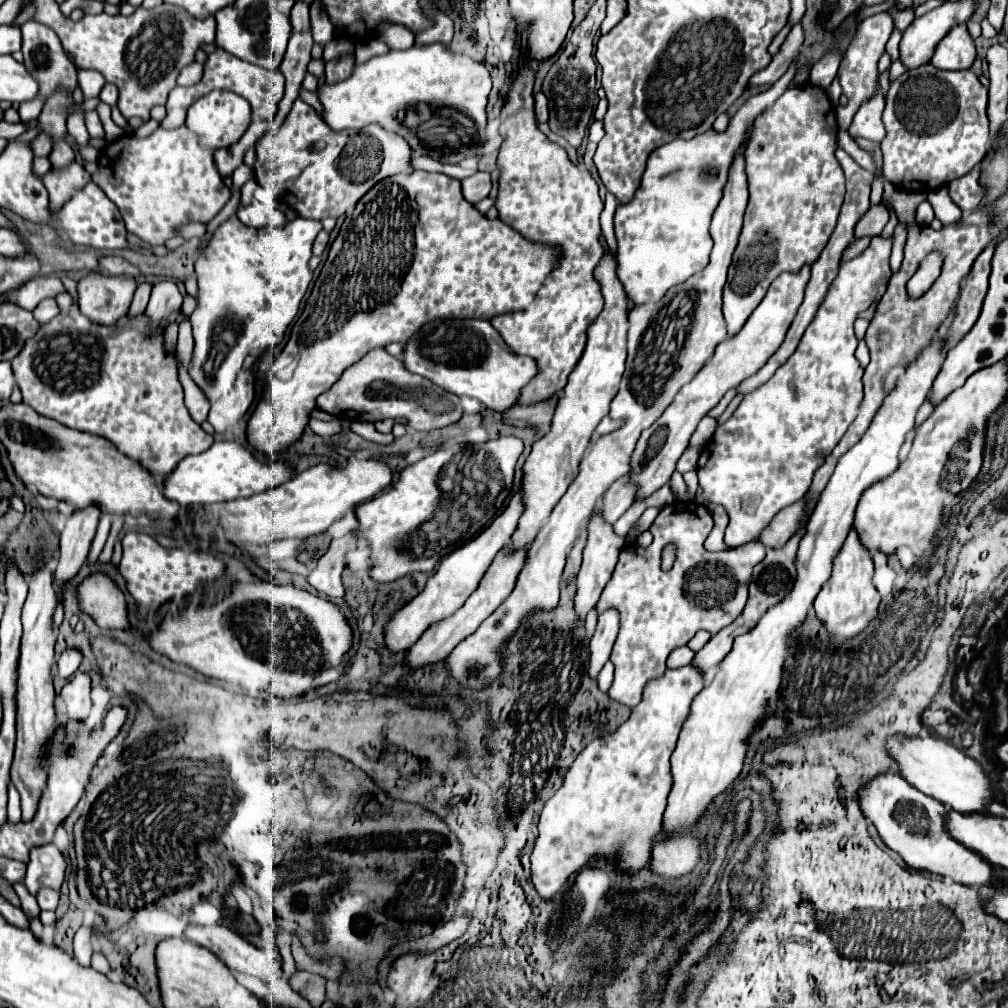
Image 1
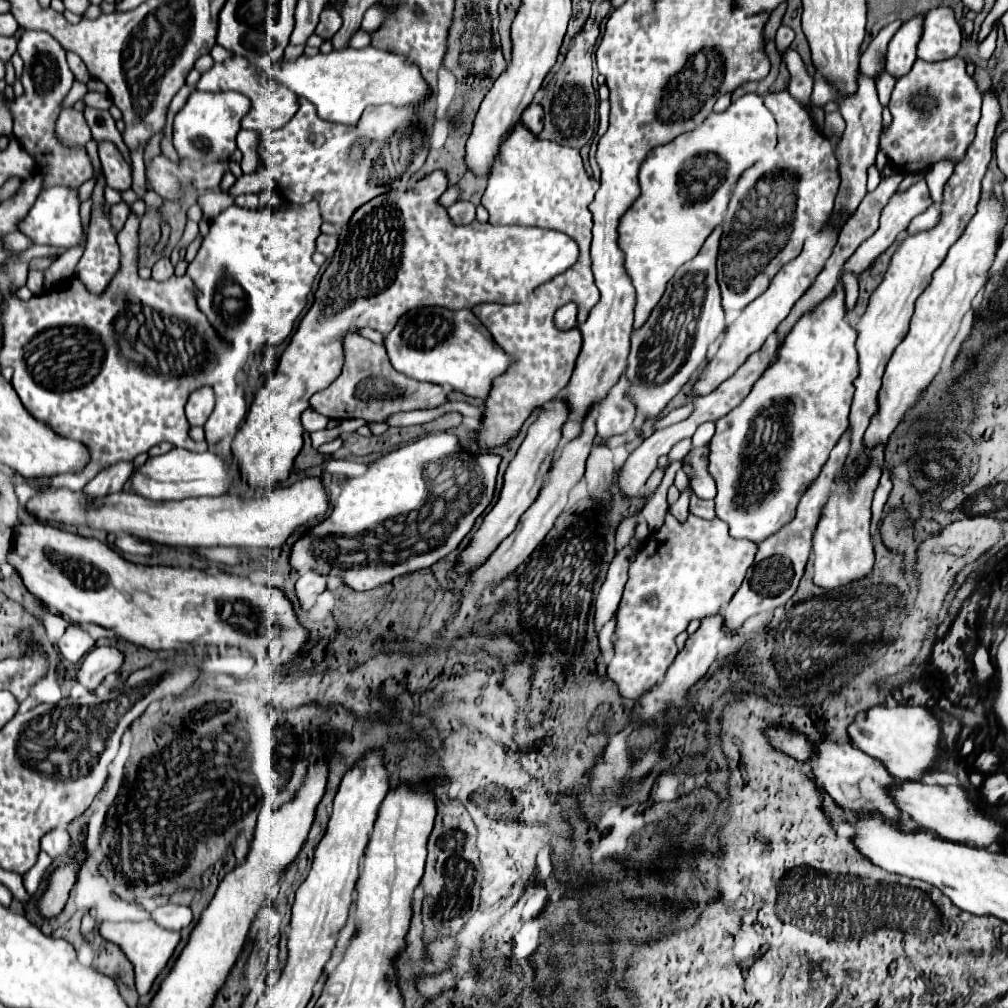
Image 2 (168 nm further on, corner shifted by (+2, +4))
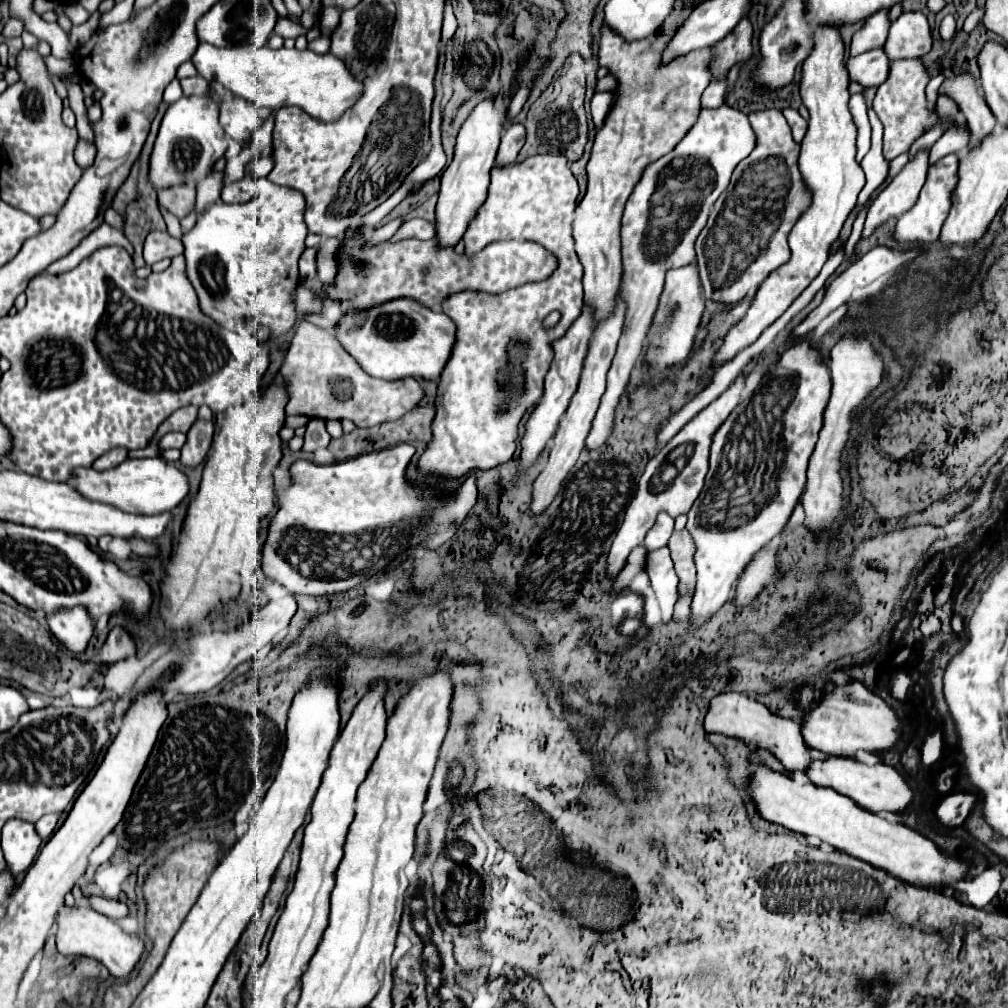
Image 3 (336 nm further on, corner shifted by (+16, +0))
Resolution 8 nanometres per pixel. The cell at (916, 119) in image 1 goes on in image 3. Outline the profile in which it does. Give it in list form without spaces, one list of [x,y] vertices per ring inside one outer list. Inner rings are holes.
[[[898,59],[890,63],[888,79],[878,87],[874,97],[874,111],[884,125],[884,159],[892,161],[900,153],[908,151],[908,147],[936,123],[936,113],[928,111],[926,103],[926,85],[930,77],[924,65],[918,59]]]

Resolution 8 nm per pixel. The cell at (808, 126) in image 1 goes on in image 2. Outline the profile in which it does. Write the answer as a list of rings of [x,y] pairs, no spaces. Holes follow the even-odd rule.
[[[788,91],[768,93],[764,103],[778,123],[776,155],[758,161],[756,165],[746,169],[746,173],[742,173],[722,225],[724,235],[718,253],[718,285],[722,289],[722,307],[726,315],[732,317],[740,315],[746,305],[750,305],[768,289],[772,277],[780,271],[784,263],[798,257],[810,233],[826,227],[826,221],[830,219],[830,213],[834,209],[834,197],[840,187],[834,147],[824,135],[818,133],[808,109],[800,101],[796,101]]]

